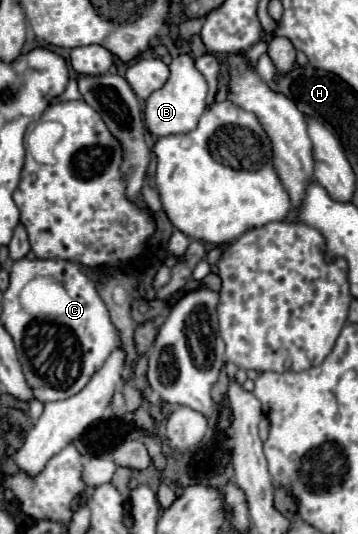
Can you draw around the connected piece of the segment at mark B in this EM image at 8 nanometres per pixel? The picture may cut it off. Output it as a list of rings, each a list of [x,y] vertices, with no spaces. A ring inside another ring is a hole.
[[[180,54],[172,58],[168,82],[160,90],[152,92],[150,98],[146,100],[144,120],[146,120],[148,130],[158,138],[194,130],[198,124],[198,118],[202,116],[206,108],[206,94],[208,94],[208,84],[204,76],[198,72],[198,68],[194,66],[194,58],[188,54]]]

